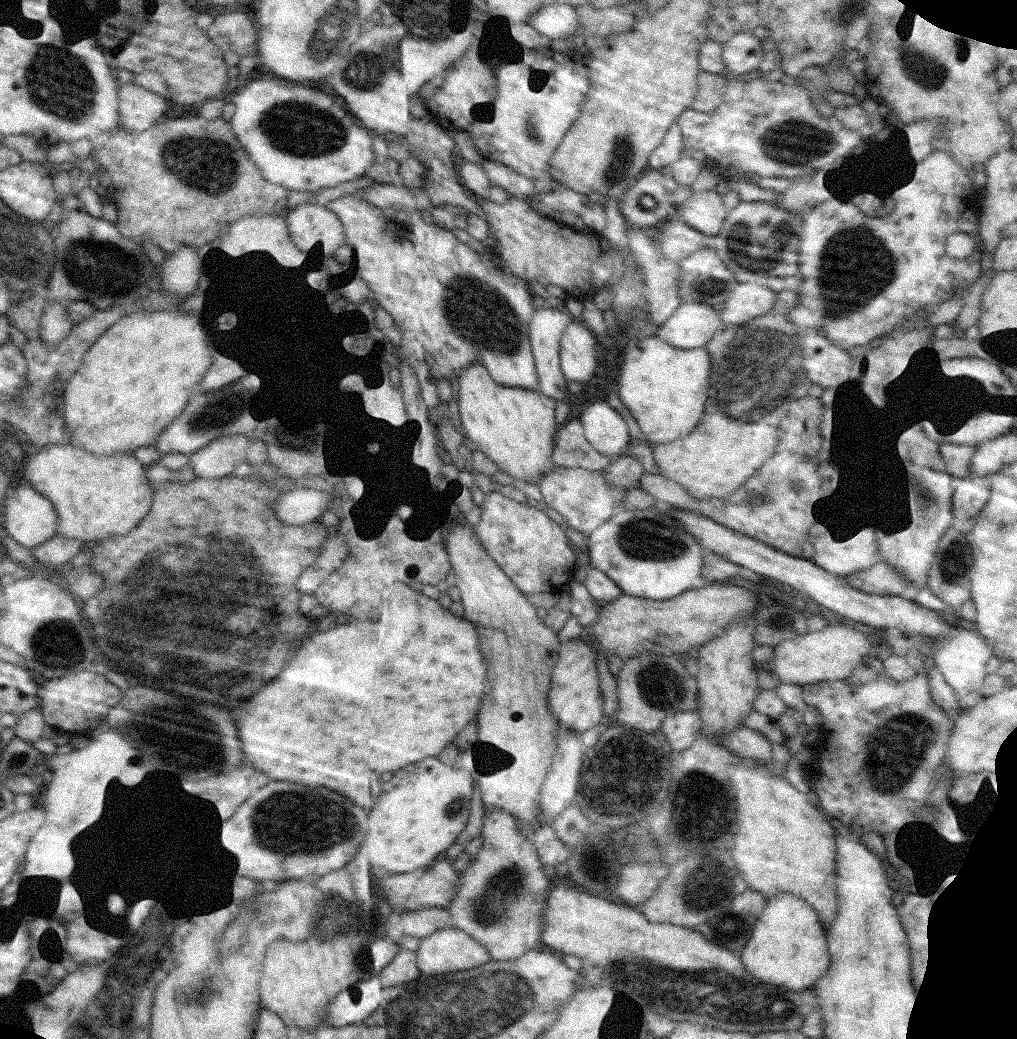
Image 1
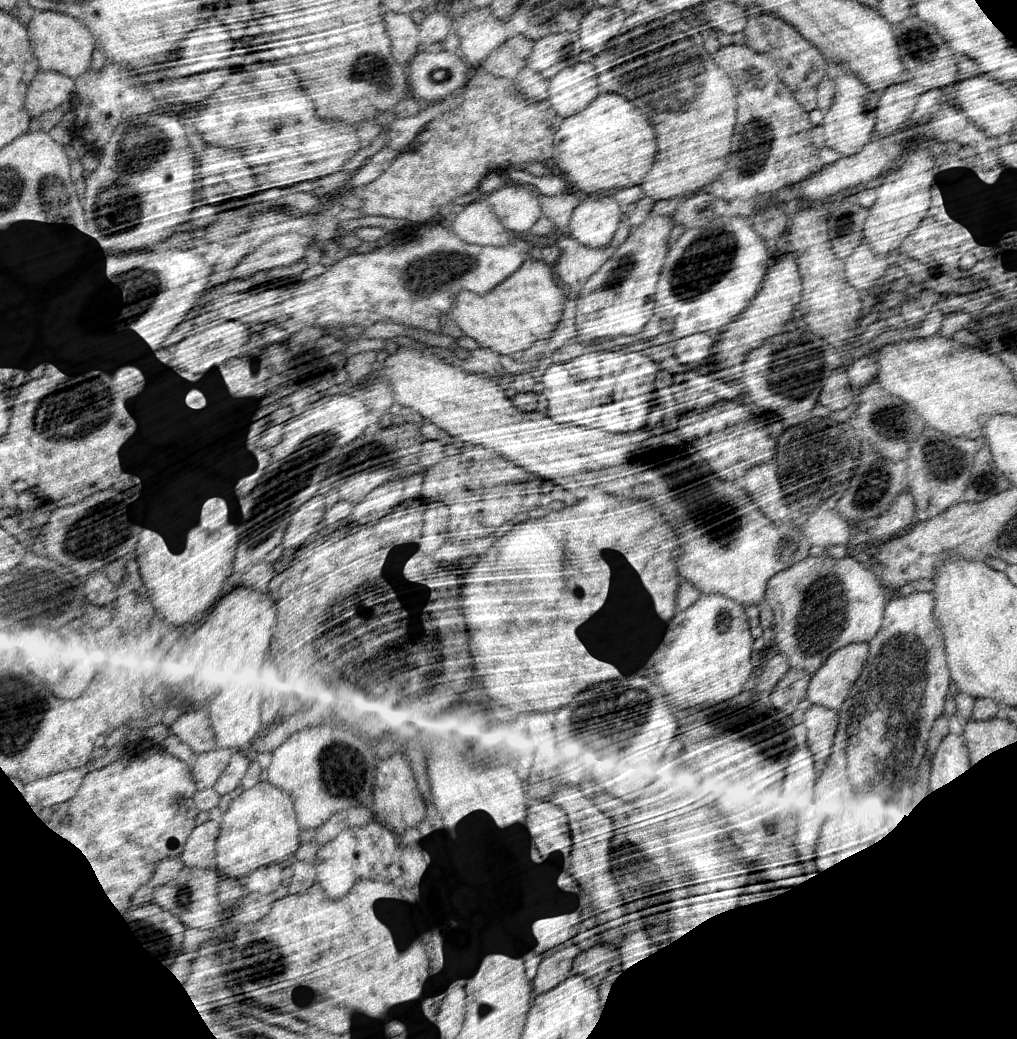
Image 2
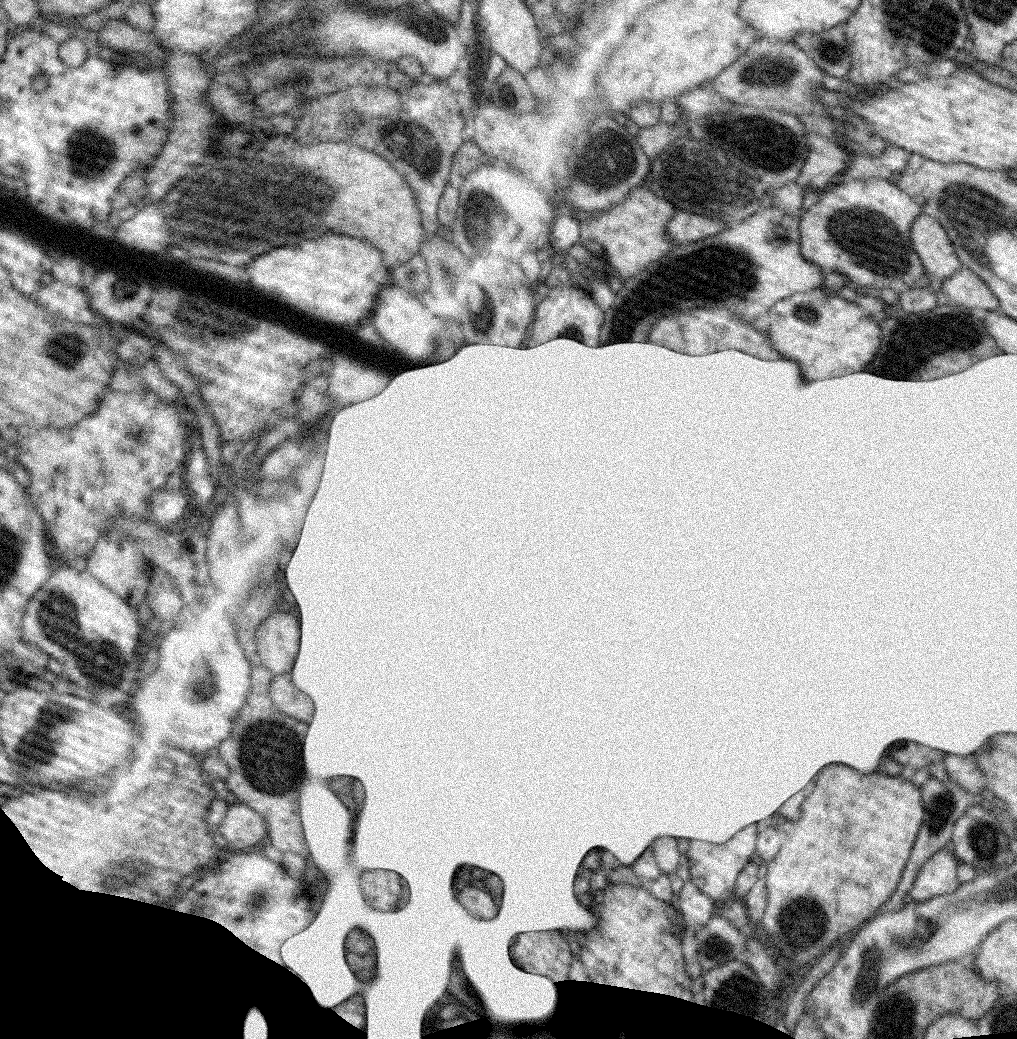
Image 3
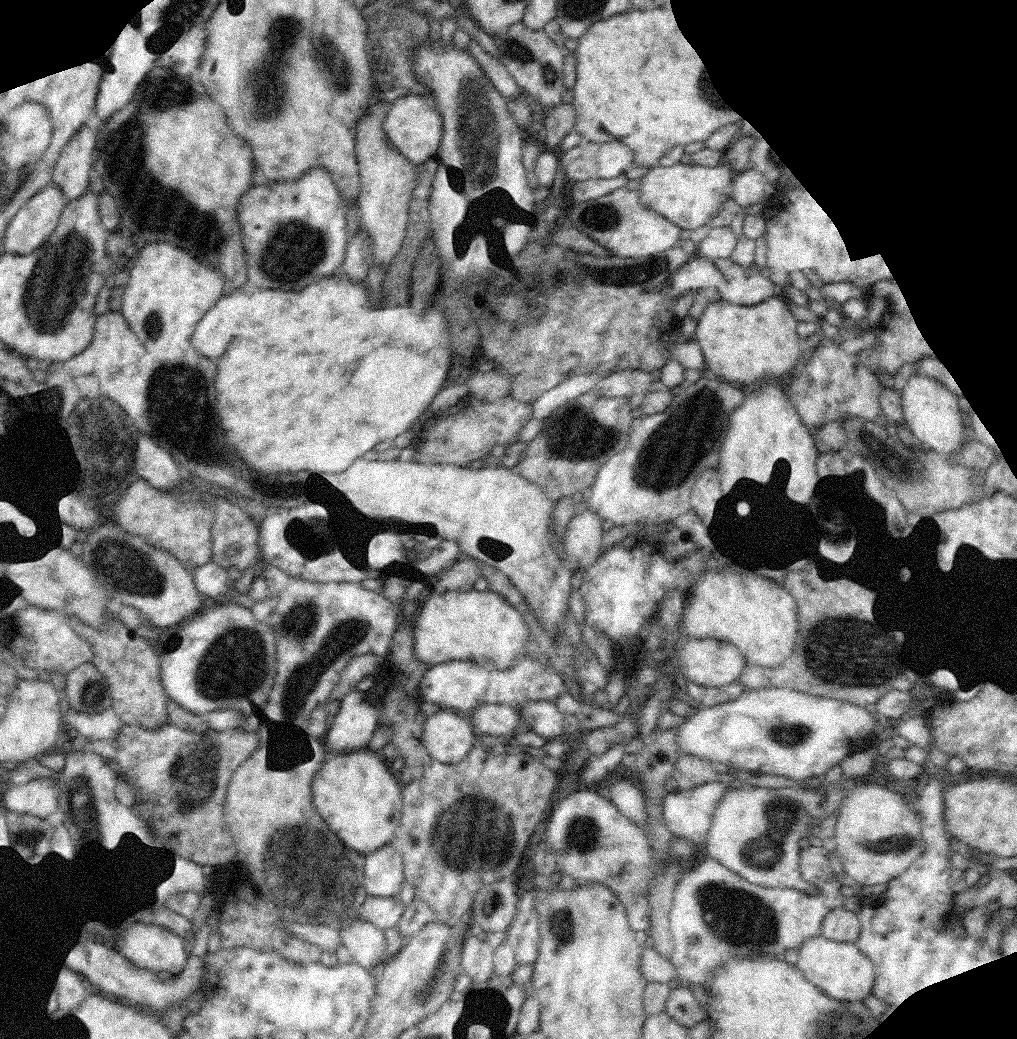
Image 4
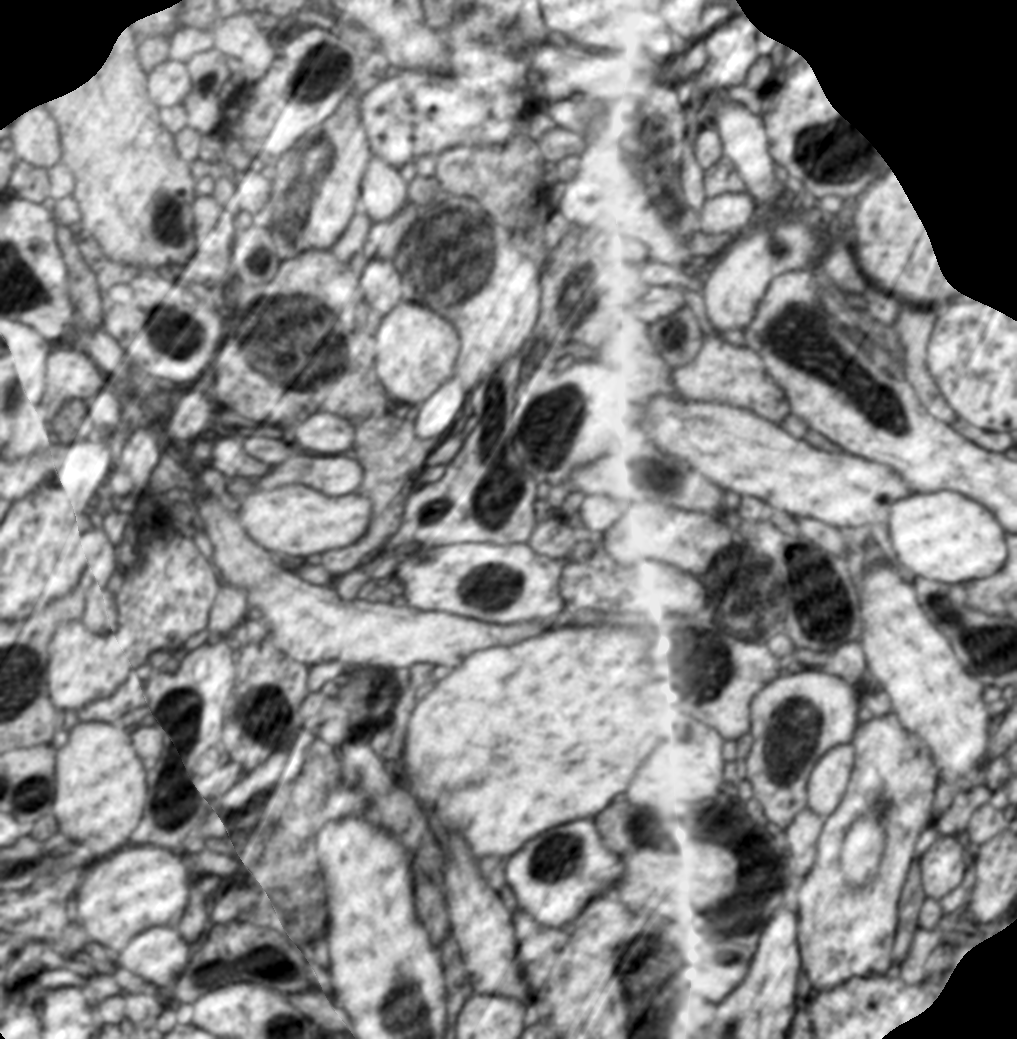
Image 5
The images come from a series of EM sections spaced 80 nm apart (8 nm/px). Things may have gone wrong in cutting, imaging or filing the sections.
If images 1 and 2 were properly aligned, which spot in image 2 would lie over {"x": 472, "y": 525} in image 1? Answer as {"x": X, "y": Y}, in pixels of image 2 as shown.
{"x": 548, "y": 422}

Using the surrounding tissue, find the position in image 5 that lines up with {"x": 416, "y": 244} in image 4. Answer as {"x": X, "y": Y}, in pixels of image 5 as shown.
{"x": 440, "y": 925}

